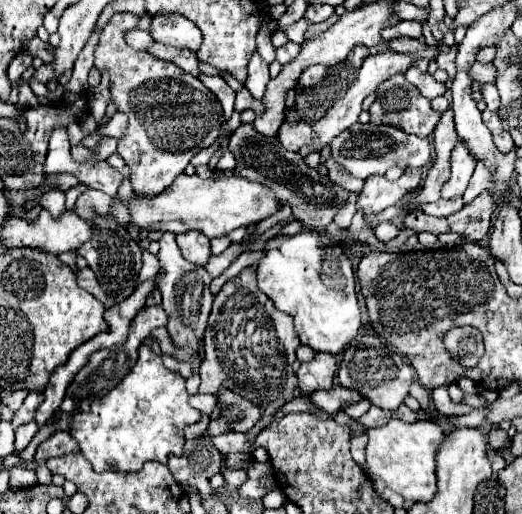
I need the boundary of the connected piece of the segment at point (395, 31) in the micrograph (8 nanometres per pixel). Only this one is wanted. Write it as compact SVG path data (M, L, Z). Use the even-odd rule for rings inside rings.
M400 21L398 25L388 27L388 29L382 31L384 43L390 43L390 41L400 39L400 37L412 37L412 39L418 39L420 35L422 35L422 25L416 23L416 21Z

